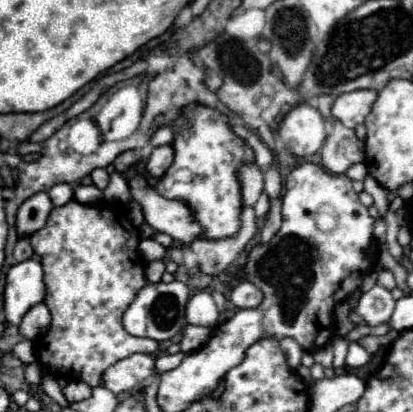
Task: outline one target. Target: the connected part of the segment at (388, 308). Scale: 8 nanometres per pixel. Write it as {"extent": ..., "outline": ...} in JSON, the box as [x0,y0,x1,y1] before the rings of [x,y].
{"extent":[357,287,395,325],"outline":[[[373,287],[371,291],[363,293],[357,305],[357,313],[371,325],[381,325],[389,321],[395,309],[395,299],[385,287]]]}

